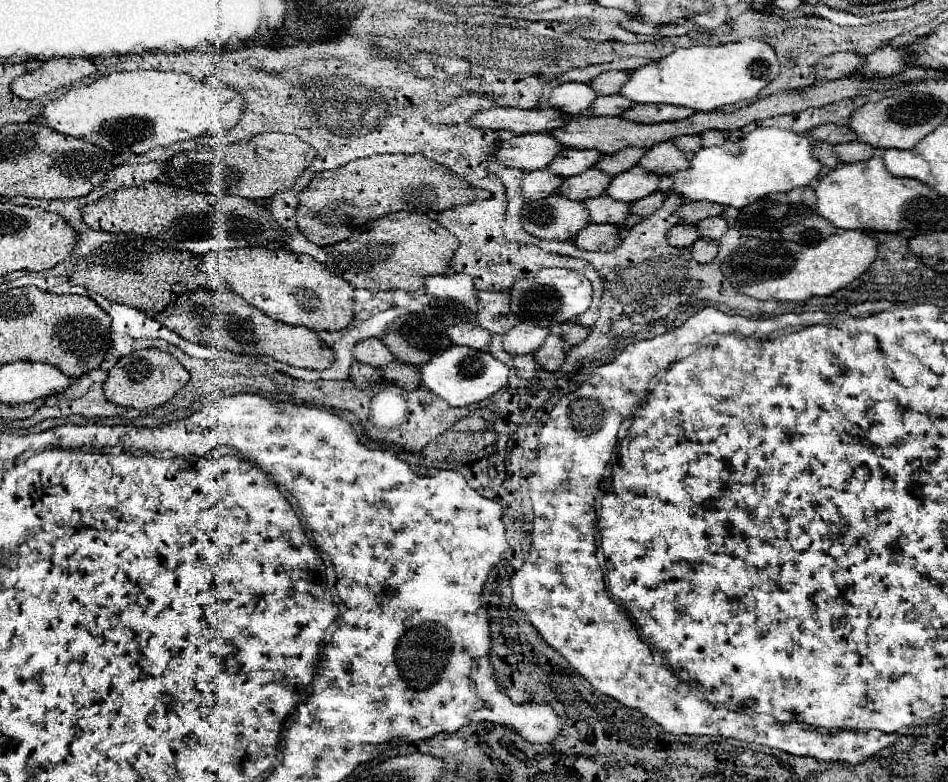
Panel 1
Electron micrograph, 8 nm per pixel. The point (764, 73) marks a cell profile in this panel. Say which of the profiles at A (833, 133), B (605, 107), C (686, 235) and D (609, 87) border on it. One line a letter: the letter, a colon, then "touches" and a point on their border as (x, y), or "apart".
A: apart
B: touches (626, 98)
C: apart
D: touches (625, 82)

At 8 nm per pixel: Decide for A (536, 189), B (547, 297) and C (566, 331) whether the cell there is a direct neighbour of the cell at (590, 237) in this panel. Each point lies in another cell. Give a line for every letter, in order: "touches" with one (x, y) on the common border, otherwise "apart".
A: apart
B: apart
C: apart

